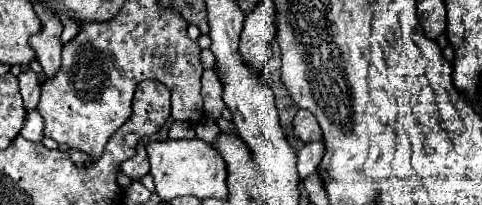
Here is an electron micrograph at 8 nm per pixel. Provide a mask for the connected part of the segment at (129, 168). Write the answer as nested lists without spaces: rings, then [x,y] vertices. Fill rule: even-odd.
[[[147,140],[139,142],[137,144],[137,154],[133,158],[125,160],[119,166],[119,171],[125,176],[129,176],[131,180],[137,180],[139,176],[149,172],[149,160],[147,160],[147,152],[145,152],[145,144],[147,144]]]

